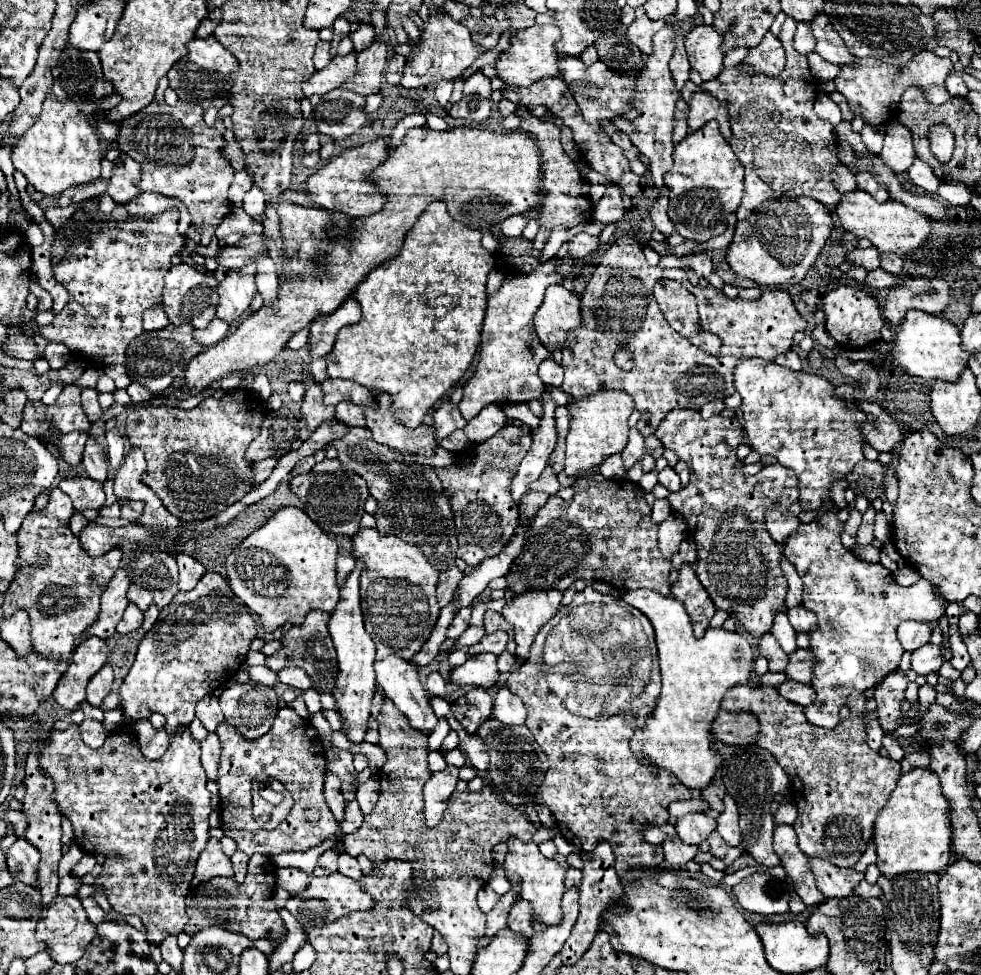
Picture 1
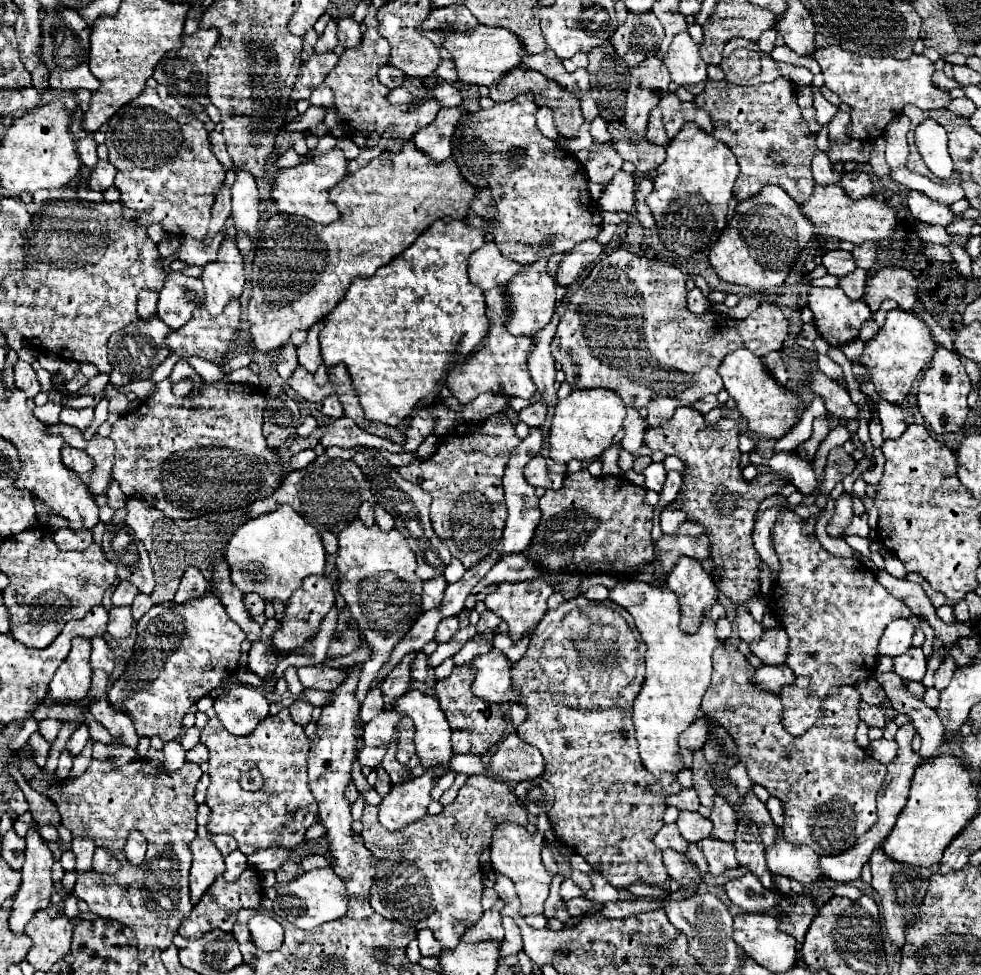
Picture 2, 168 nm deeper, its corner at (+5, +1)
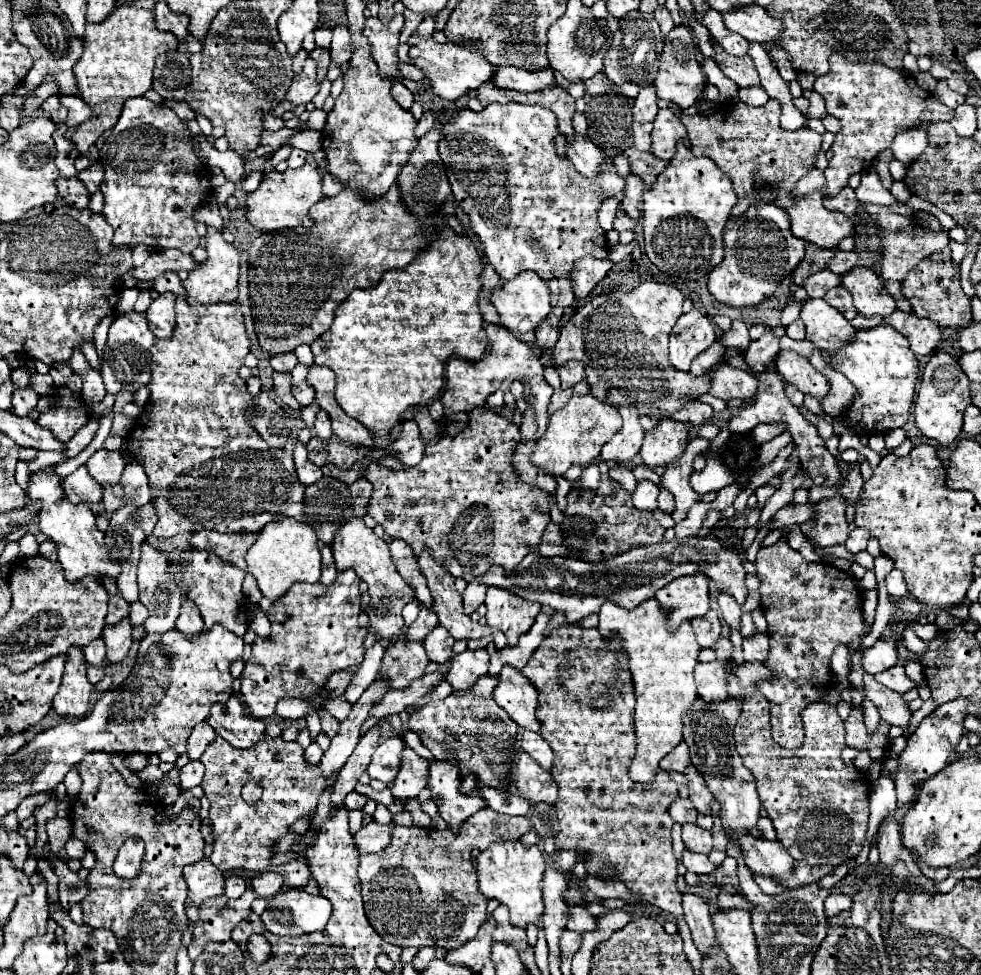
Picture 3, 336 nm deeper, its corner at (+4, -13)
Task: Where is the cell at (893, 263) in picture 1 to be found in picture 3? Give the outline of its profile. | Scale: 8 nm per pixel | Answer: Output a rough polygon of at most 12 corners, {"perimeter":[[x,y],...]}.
{"perimeter":[[835,253],[827,269],[837,275],[849,273],[855,267],[851,255]]}

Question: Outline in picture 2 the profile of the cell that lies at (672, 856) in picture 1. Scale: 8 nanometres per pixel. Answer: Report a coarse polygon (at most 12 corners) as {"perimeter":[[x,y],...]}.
{"perimeter":[[664,851],[664,865],[682,889],[700,887],[702,875],[686,855]]}

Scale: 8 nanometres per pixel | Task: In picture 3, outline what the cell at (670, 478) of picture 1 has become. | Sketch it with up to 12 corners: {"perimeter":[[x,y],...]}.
{"perimeter":[[653,481],[637,483],[633,505],[655,511],[659,487]]}

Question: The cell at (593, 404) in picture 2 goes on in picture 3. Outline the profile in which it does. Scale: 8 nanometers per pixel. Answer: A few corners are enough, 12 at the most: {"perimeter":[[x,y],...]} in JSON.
{"perimeter":[[573,395],[531,461],[555,477],[587,467],[621,429],[615,407]]}

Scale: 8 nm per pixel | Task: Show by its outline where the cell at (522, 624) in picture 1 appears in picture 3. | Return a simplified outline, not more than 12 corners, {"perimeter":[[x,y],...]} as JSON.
{"perimeter":[[487,589],[487,625],[515,645],[531,629],[541,605]]}

